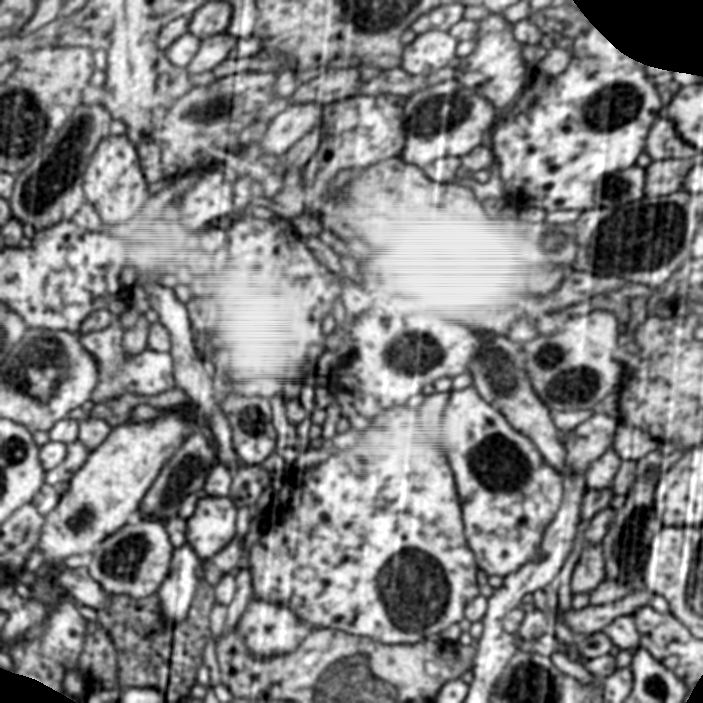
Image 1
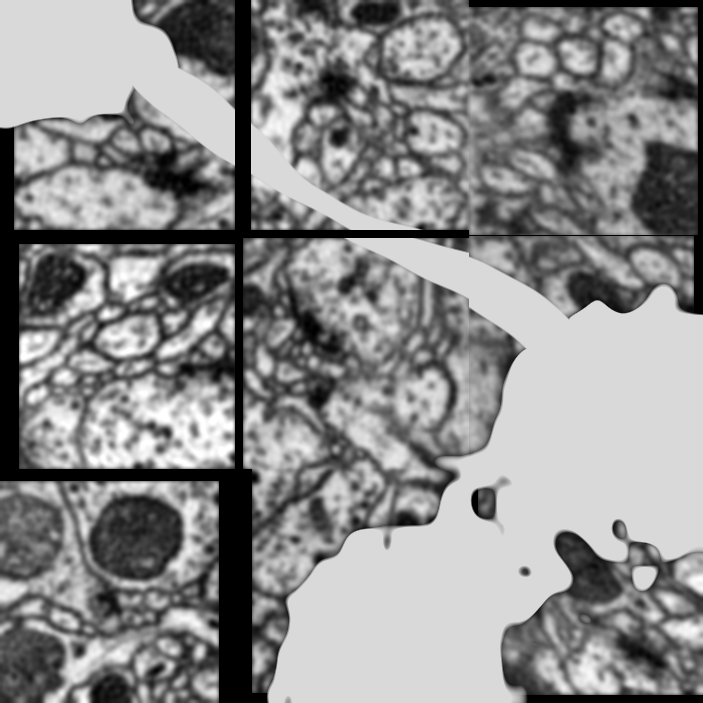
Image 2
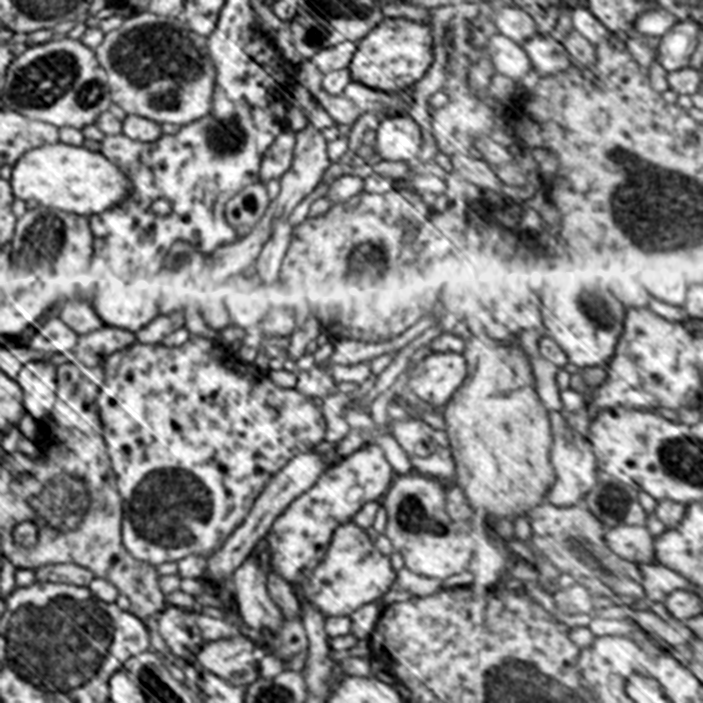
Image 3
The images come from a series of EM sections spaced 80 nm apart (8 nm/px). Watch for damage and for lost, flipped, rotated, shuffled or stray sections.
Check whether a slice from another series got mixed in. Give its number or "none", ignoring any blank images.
none

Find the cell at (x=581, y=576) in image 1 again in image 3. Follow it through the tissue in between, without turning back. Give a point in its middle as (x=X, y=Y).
(x=232, y=660)

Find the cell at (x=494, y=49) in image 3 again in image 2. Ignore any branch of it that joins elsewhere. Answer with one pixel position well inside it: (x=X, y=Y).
(x=535, y=59)

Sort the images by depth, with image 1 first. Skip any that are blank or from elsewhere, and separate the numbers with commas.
1, 2, 3

